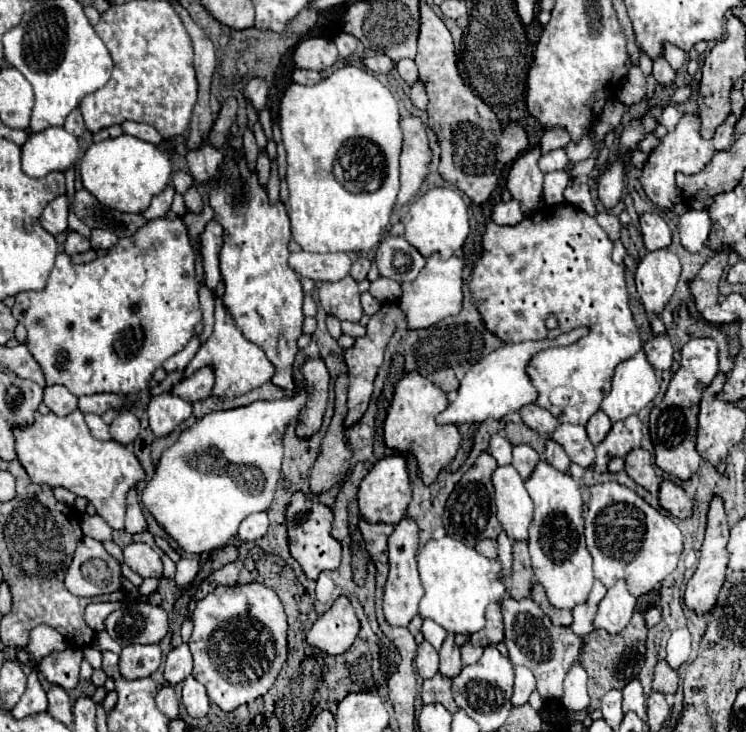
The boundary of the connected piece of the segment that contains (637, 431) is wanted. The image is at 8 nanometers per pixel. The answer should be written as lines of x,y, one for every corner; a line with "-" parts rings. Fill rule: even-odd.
631,415
625,421
617,421
613,429
607,433
607,437
595,447
595,461
593,461
593,471
595,473
607,473
607,463
613,457
625,457
629,451
641,447
641,419
637,415

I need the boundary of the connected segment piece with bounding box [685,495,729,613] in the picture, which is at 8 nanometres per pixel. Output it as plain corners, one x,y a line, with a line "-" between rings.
713,495
711,505
709,505
709,515
707,515
705,541
701,545
701,559
699,559
697,571
687,581
687,589
685,589
685,605
697,613
707,613
711,609
711,605
715,603
717,593
723,585
725,569
727,569
727,561
729,561
727,541
729,541
729,525
727,525
727,515
723,509
723,499
719,495

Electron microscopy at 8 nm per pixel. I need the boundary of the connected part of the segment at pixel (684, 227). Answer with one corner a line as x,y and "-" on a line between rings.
689,209
679,219
681,245
691,253
699,253
707,245
711,231
713,231
713,219
709,217
709,213
705,209
701,209
701,211

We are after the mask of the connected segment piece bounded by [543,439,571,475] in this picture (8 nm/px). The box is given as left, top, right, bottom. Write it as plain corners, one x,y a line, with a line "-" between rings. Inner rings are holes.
553,439
547,441
543,459
545,459
551,467
557,467
557,471
565,471
565,475
569,475
569,465
571,465
571,461
569,461
567,453
563,451
563,447
561,447
559,443
555,443

